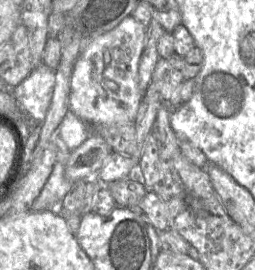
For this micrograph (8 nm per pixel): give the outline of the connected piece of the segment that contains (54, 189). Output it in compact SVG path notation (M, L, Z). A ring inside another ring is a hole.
M59 144L58 159L55 161L52 171L33 201L30 211L39 212L44 210L57 209L71 187L72 182L65 176L66 157L70 150Z

